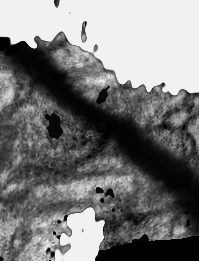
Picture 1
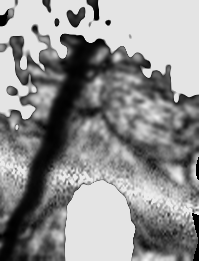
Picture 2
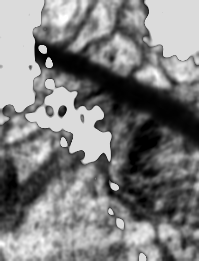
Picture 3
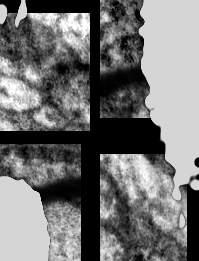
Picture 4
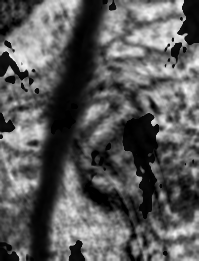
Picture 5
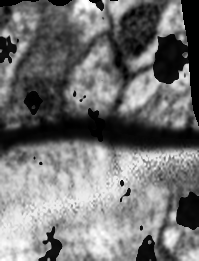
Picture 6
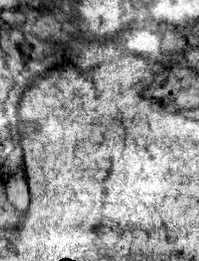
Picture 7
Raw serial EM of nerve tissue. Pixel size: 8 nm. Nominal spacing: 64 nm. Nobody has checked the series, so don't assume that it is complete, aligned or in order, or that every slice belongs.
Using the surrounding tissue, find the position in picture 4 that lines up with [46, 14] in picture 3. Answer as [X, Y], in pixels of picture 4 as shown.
[155, 184]

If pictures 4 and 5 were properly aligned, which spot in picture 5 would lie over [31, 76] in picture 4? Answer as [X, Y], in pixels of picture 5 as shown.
[136, 17]

